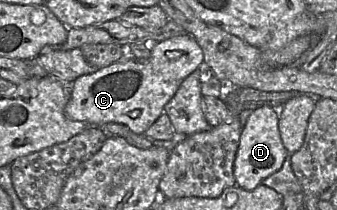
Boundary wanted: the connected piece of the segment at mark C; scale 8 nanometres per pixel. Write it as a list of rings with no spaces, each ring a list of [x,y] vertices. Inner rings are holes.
[[[188,33],[151,44],[151,56],[148,59],[120,60],[74,80],[70,84],[70,99],[65,114],[72,120],[96,126],[124,124],[132,132],[144,134],[164,112],[165,105],[184,79],[203,65],[202,49]]]

